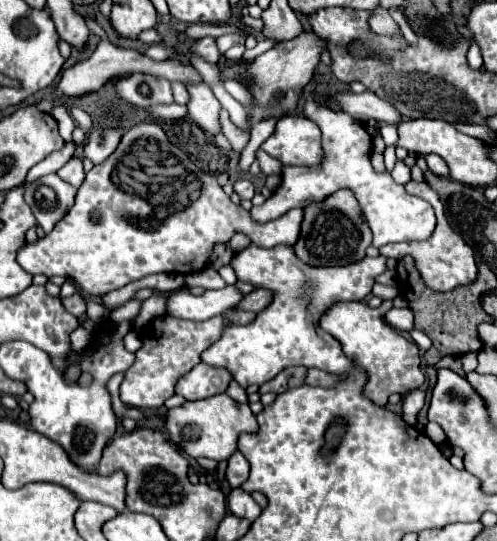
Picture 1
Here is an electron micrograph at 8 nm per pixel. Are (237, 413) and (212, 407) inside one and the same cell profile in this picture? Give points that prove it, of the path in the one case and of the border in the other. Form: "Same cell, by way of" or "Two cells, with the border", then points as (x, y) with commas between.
Same cell, by way of (225, 409)

